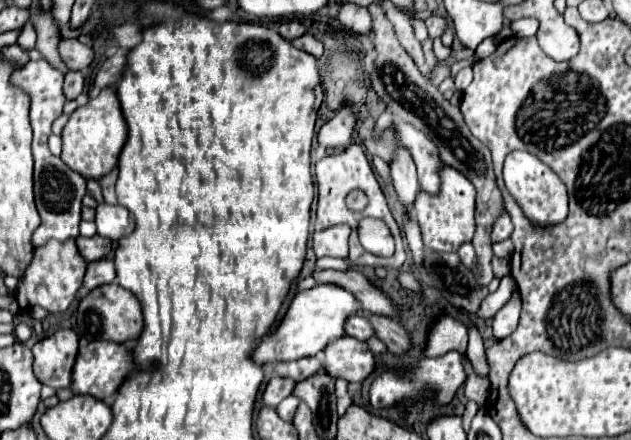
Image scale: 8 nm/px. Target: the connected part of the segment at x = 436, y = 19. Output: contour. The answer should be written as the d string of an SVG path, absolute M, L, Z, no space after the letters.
M430 16L430 18L426 20L426 26L428 26L430 38L438 38L438 36L442 36L442 32L444 32L444 28L446 28L446 20L440 18L440 16Z

